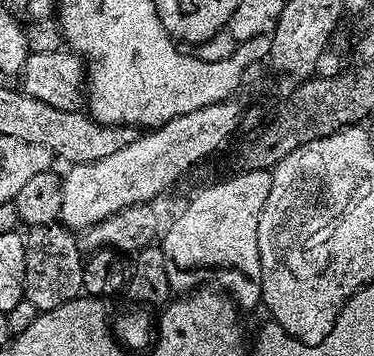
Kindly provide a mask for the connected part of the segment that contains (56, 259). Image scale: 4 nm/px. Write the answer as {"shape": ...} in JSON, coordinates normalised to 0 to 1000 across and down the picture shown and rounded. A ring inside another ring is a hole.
{"shape":[[[163,626],[88,635],[67,660],[67,820],[61,840],[91,854],[104,879],[147,871],[222,823],[225,719],[206,666]]]}

